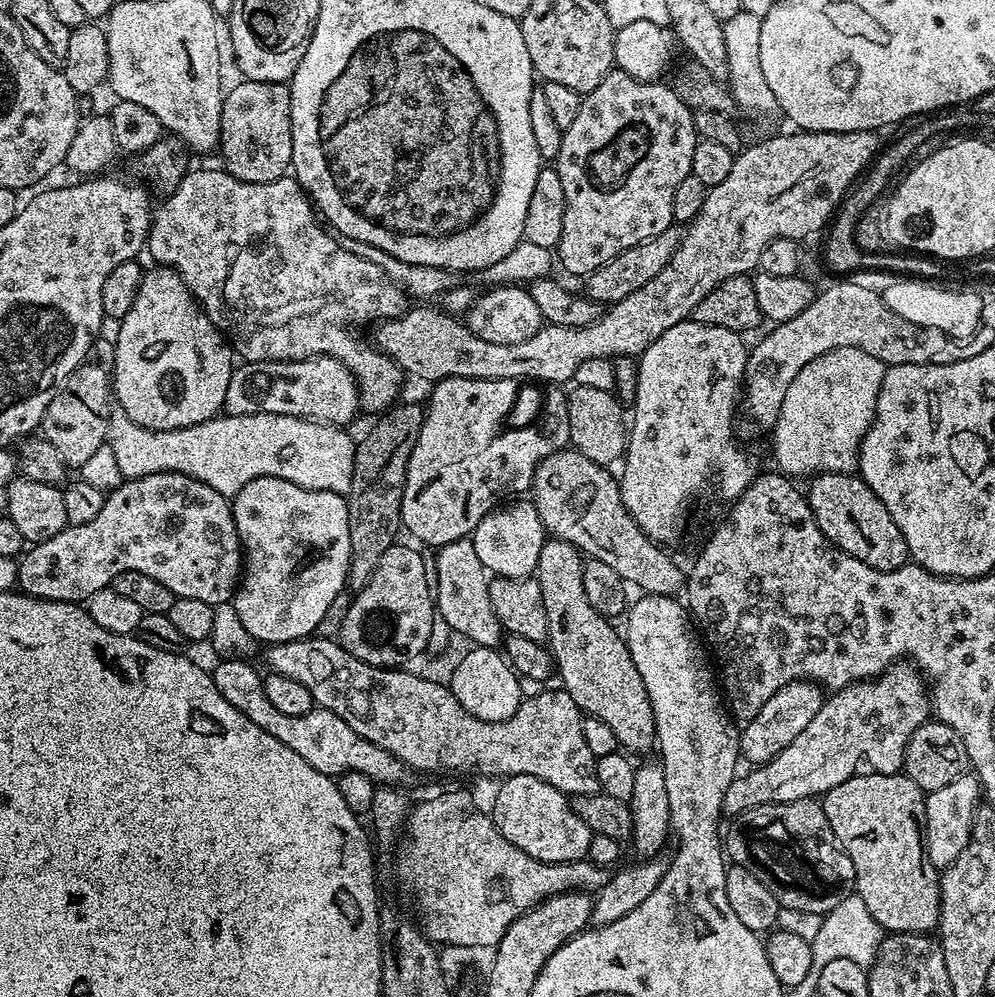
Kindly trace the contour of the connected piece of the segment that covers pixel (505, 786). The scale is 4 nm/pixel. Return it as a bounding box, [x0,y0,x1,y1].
[490,774,593,864]

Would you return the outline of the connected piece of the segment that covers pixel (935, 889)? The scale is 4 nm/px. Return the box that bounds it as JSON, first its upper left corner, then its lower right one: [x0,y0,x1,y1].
[822,772,940,934]

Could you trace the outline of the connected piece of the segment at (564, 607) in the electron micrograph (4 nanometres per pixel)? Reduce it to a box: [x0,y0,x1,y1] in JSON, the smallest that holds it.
[534,538,656,753]

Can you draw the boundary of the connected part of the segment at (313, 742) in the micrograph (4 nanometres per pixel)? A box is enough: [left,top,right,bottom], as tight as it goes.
[210,658,410,786]

